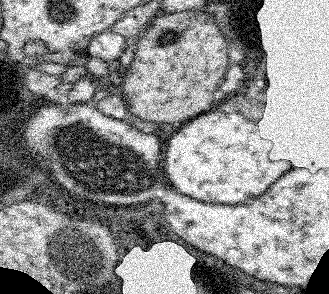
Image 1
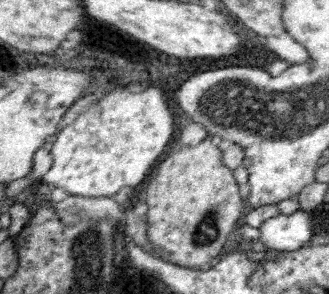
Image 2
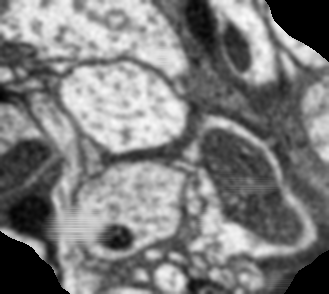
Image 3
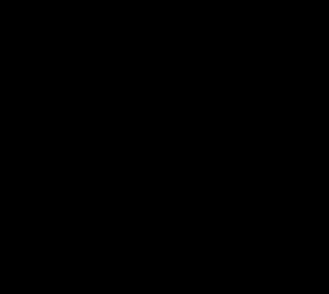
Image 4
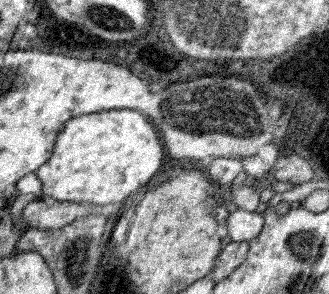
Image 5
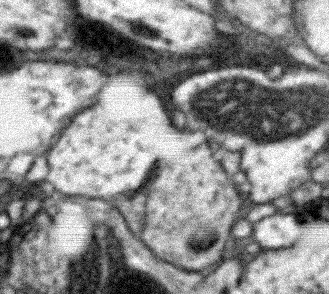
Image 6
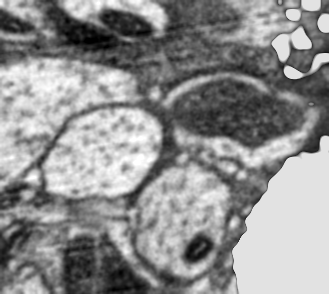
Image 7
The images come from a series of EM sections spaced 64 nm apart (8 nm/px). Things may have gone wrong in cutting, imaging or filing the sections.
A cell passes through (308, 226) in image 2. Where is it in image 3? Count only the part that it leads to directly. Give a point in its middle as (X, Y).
(169, 279)

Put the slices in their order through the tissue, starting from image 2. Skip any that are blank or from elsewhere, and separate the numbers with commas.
2, 6, 3, 7, 1, 5

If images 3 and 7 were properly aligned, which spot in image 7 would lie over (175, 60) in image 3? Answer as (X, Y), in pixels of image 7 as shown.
(106, 82)

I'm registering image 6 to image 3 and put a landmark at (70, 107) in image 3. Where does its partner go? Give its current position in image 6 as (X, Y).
(72, 192)

